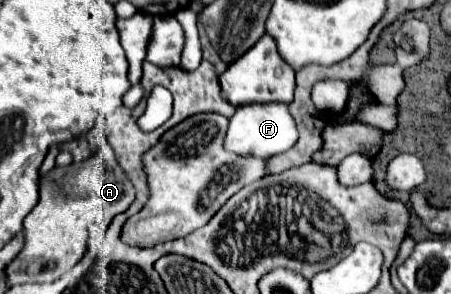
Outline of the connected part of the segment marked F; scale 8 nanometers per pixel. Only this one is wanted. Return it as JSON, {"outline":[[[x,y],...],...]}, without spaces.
{"outline":[[[281,102],[243,104],[243,106],[237,106],[237,112],[231,118],[231,124],[225,136],[225,148],[241,156],[265,158],[265,156],[275,156],[289,150],[297,142],[297,138],[299,136],[297,136],[295,120],[287,104],[281,104]]]}

